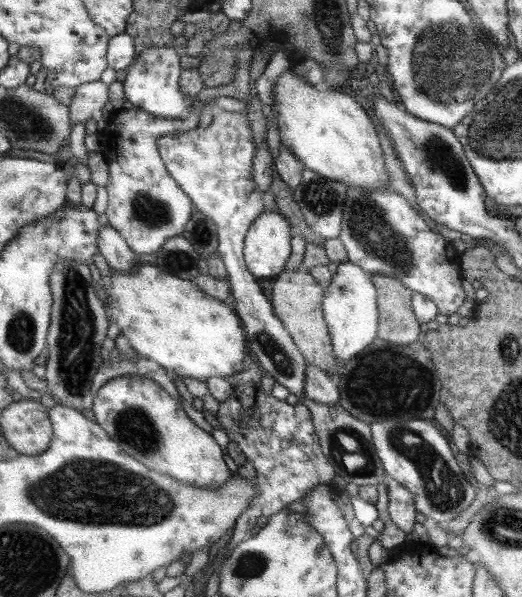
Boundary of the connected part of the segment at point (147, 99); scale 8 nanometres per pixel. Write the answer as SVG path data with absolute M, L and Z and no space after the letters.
M172 46L142 51L136 58L136 63L132 65L132 69L128 71L123 83L127 106L142 109L143 112L150 113L154 117L171 120L181 119L195 113L201 115L206 103L196 97L189 98L181 92L179 79L182 71L180 56Z

